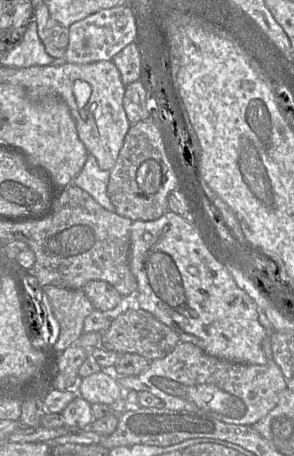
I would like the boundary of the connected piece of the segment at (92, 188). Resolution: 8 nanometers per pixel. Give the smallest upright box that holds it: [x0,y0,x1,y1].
[72,154,115,212]

